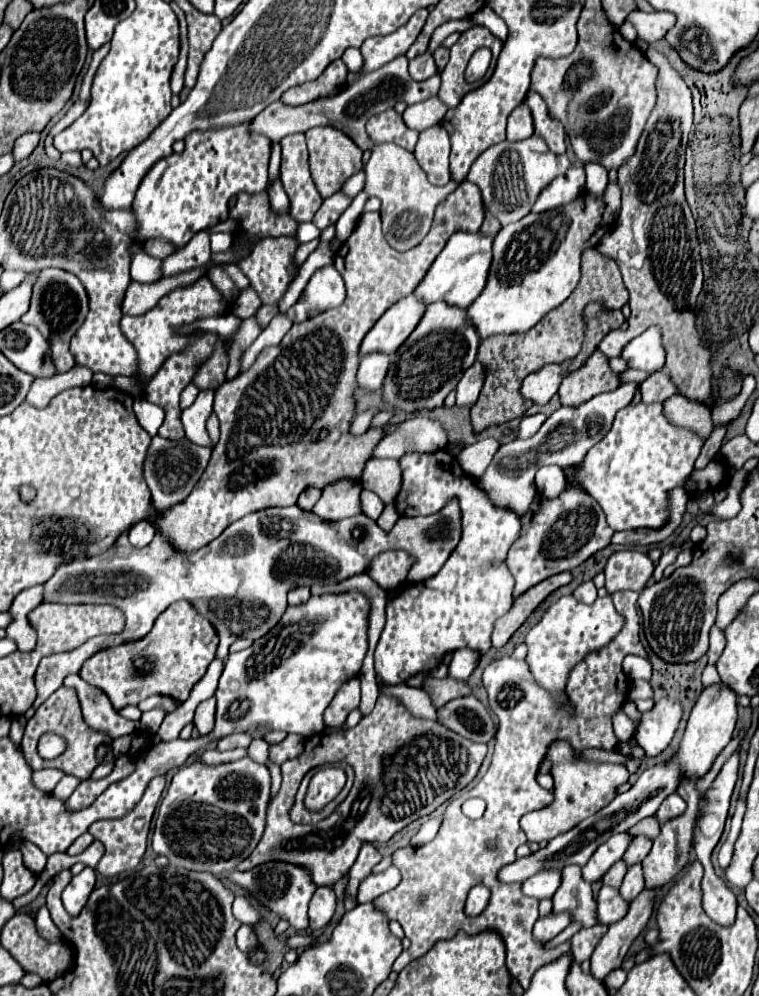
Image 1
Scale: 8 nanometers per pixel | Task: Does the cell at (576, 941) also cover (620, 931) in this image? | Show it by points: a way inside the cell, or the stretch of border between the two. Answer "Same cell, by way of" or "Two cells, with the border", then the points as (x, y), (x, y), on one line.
Two cells, with the border (590, 960), (591, 956), (593, 955), (593, 952), (595, 951), (595, 948), (597, 947), (597, 944), (601, 941), (601, 938), (607, 933), (608, 927)

